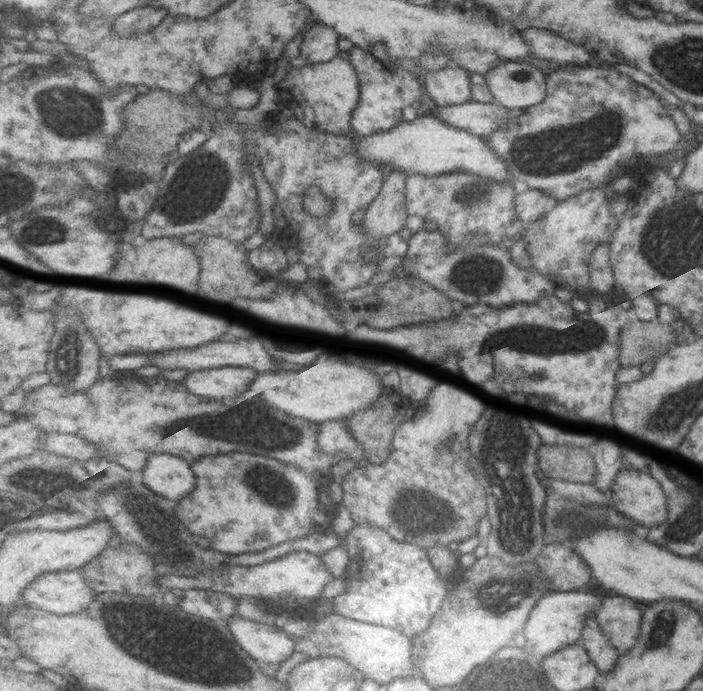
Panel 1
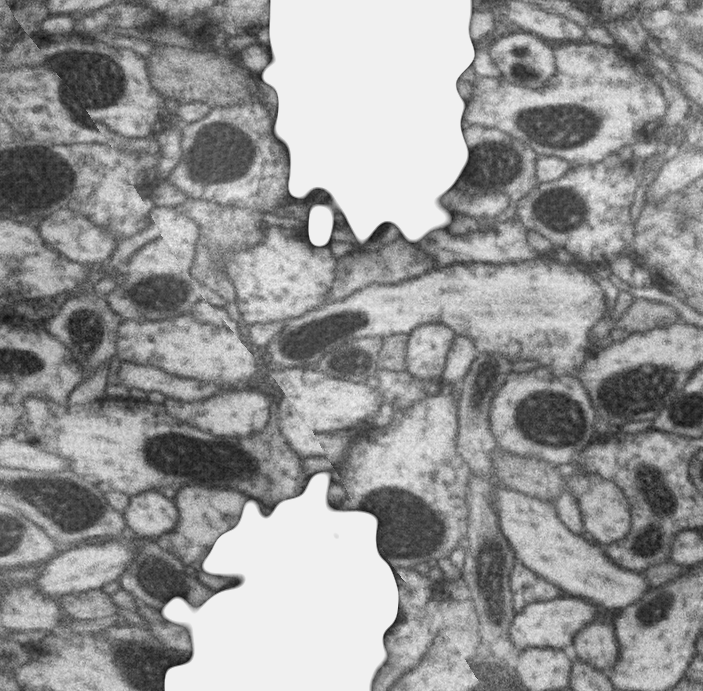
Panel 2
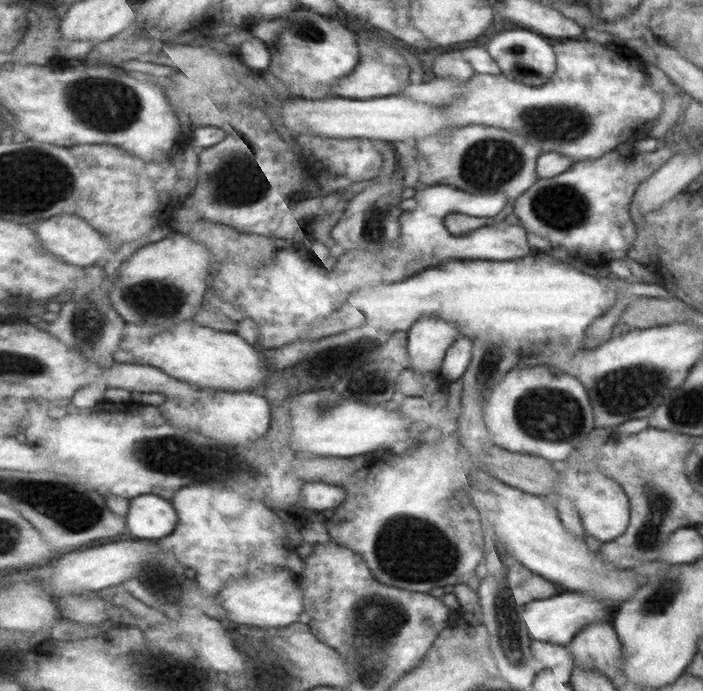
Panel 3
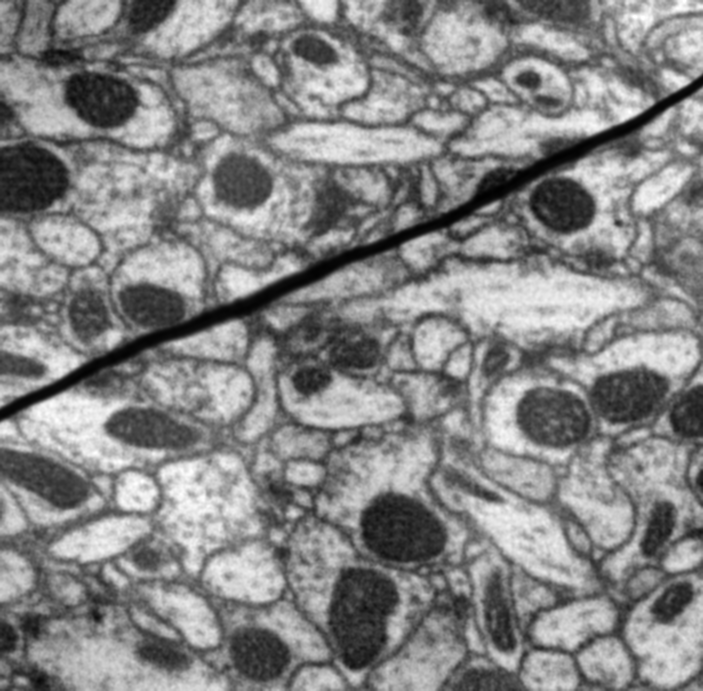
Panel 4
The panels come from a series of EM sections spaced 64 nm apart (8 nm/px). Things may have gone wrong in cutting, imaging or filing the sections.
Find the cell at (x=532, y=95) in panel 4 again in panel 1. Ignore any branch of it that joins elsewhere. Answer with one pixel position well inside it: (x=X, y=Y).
(x=519, y=86)

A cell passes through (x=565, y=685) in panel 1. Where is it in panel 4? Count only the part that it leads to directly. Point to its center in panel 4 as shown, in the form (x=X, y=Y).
(x=545, y=671)

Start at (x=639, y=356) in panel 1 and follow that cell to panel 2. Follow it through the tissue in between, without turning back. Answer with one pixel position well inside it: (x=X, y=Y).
(x=644, y=316)

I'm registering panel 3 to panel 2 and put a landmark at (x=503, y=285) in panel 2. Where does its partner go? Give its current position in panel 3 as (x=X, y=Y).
(x=503, y=282)

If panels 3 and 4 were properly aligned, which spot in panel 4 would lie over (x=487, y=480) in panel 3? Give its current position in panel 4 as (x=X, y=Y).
(x=491, y=486)

